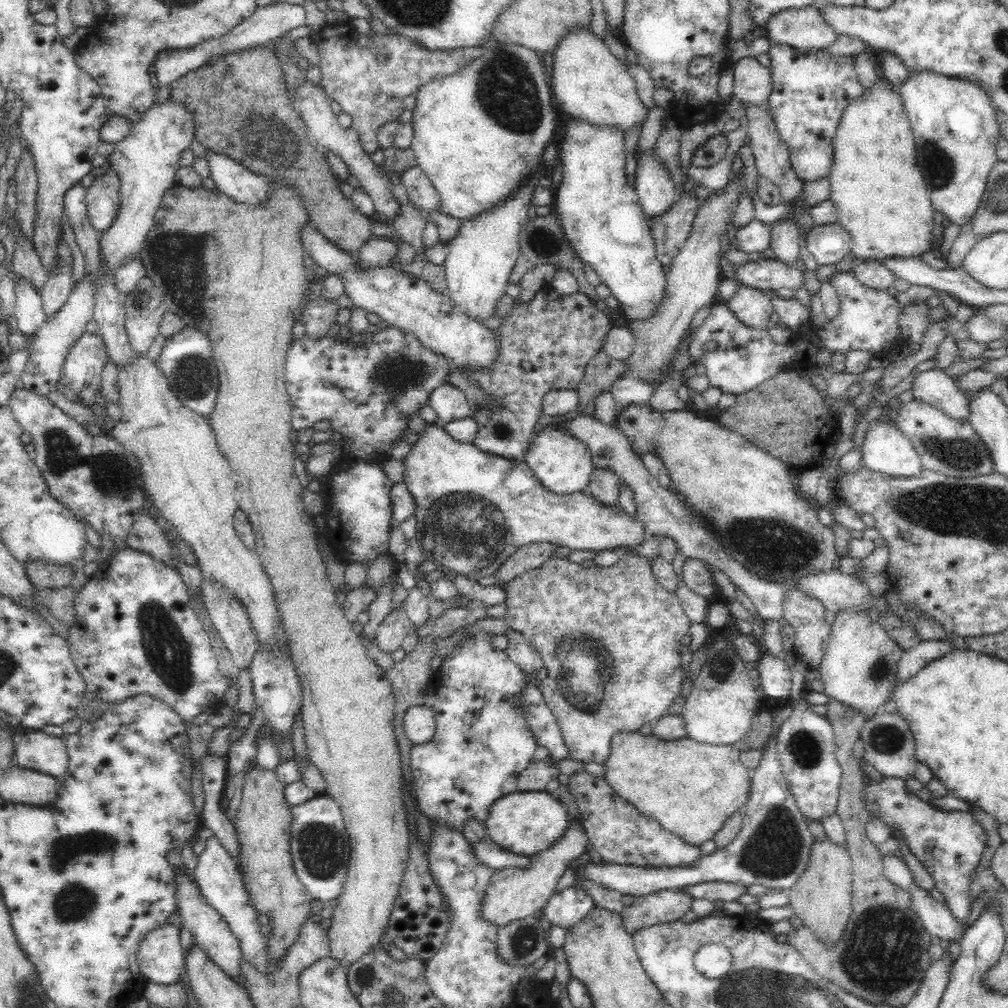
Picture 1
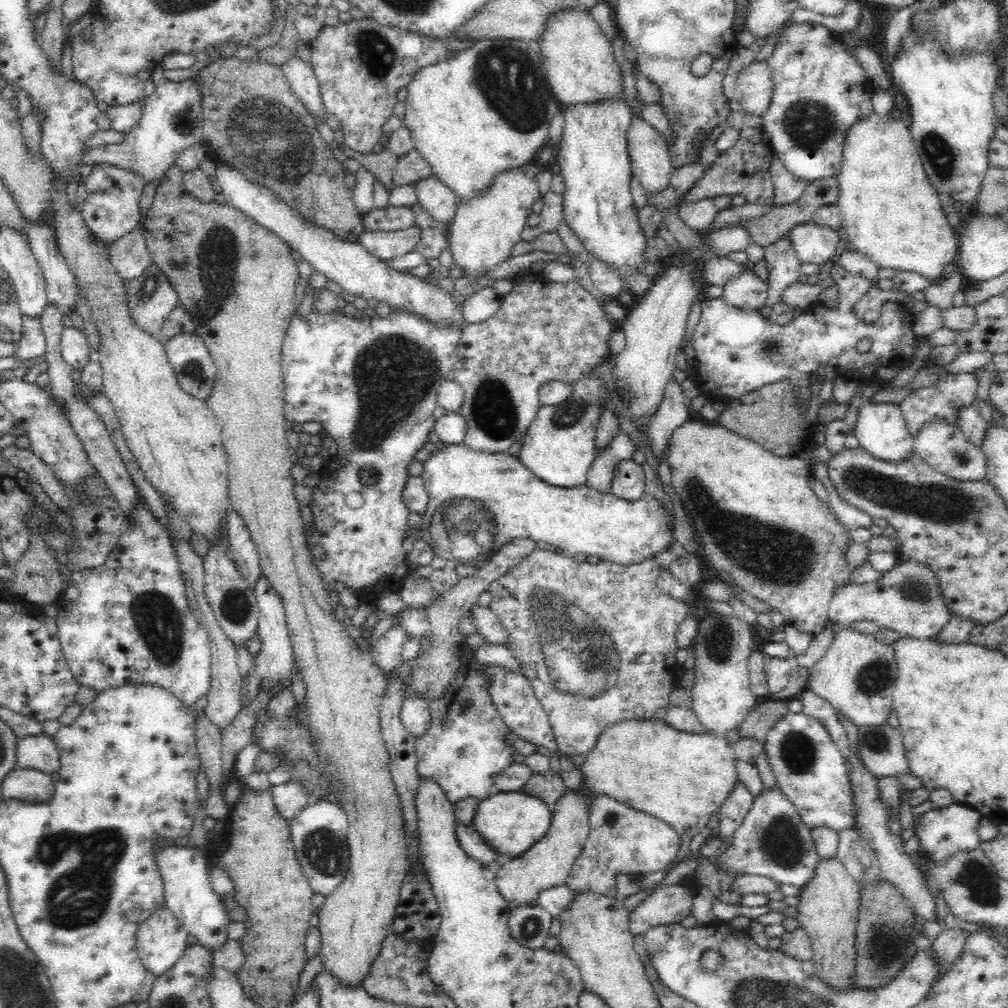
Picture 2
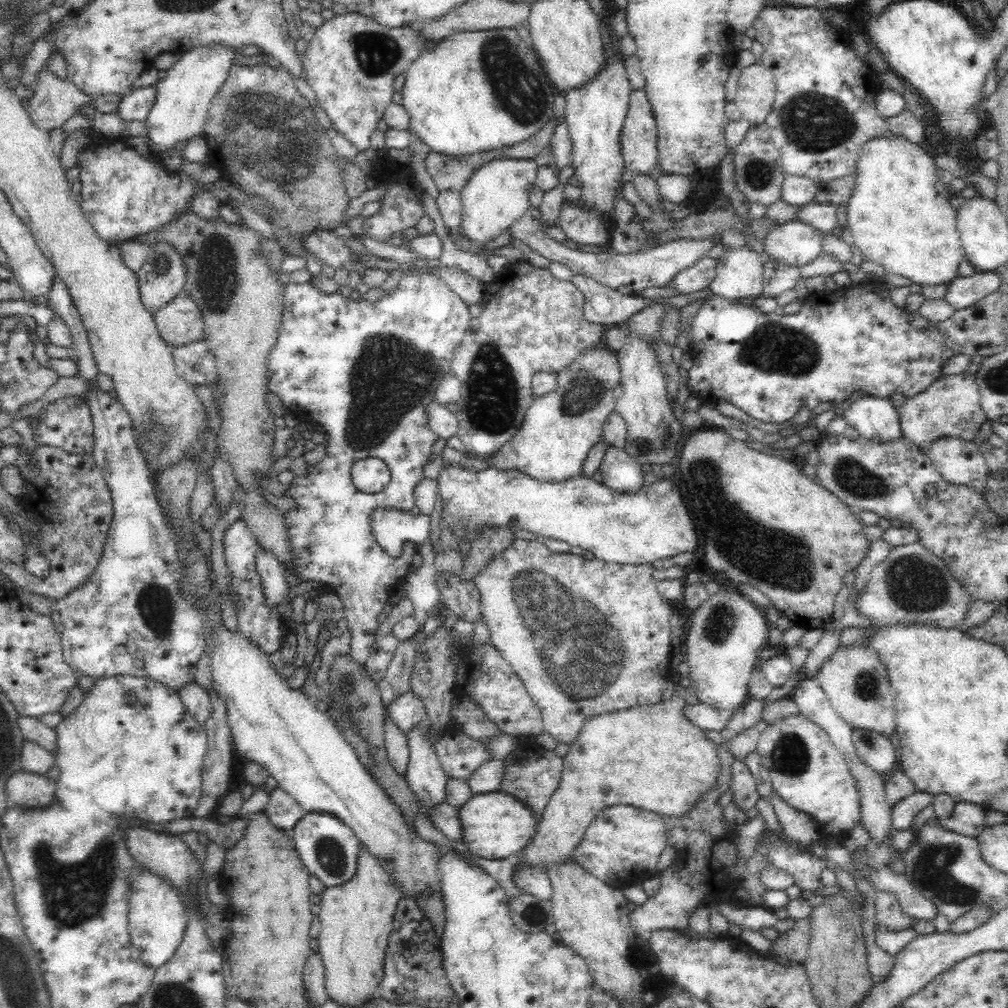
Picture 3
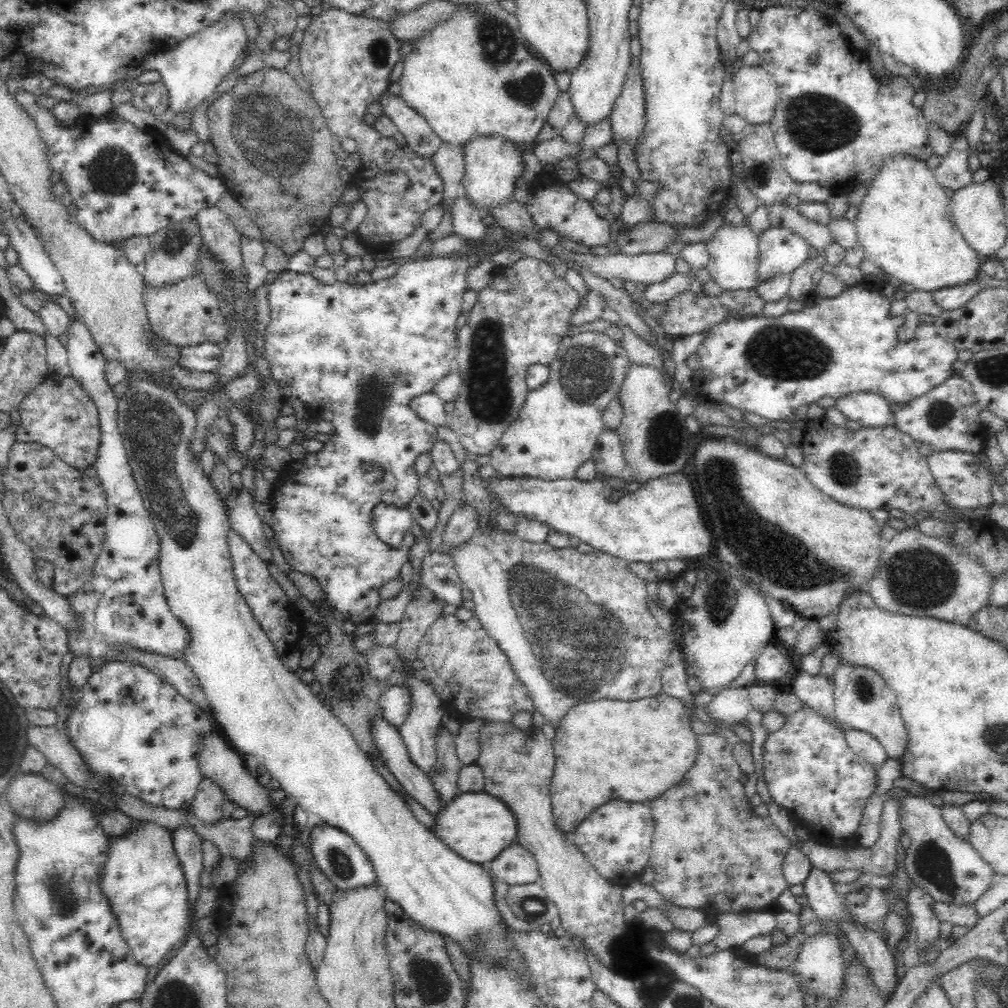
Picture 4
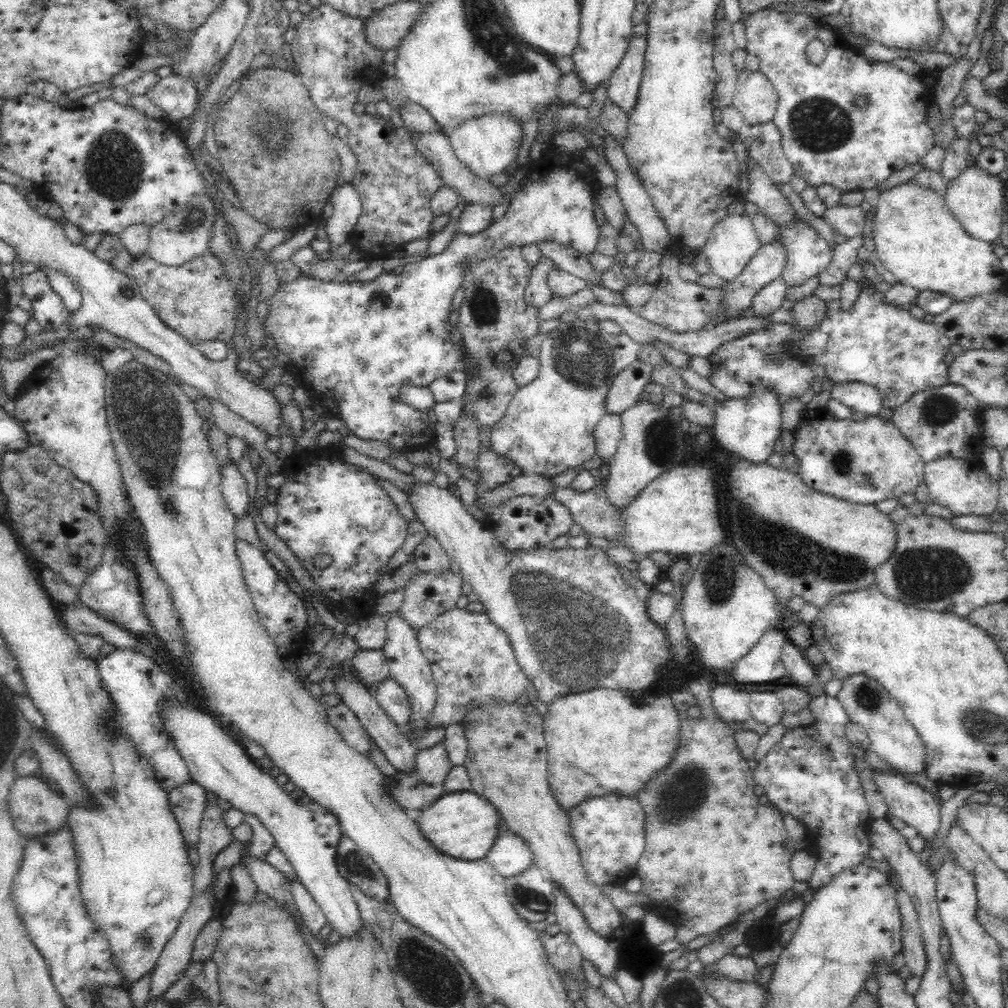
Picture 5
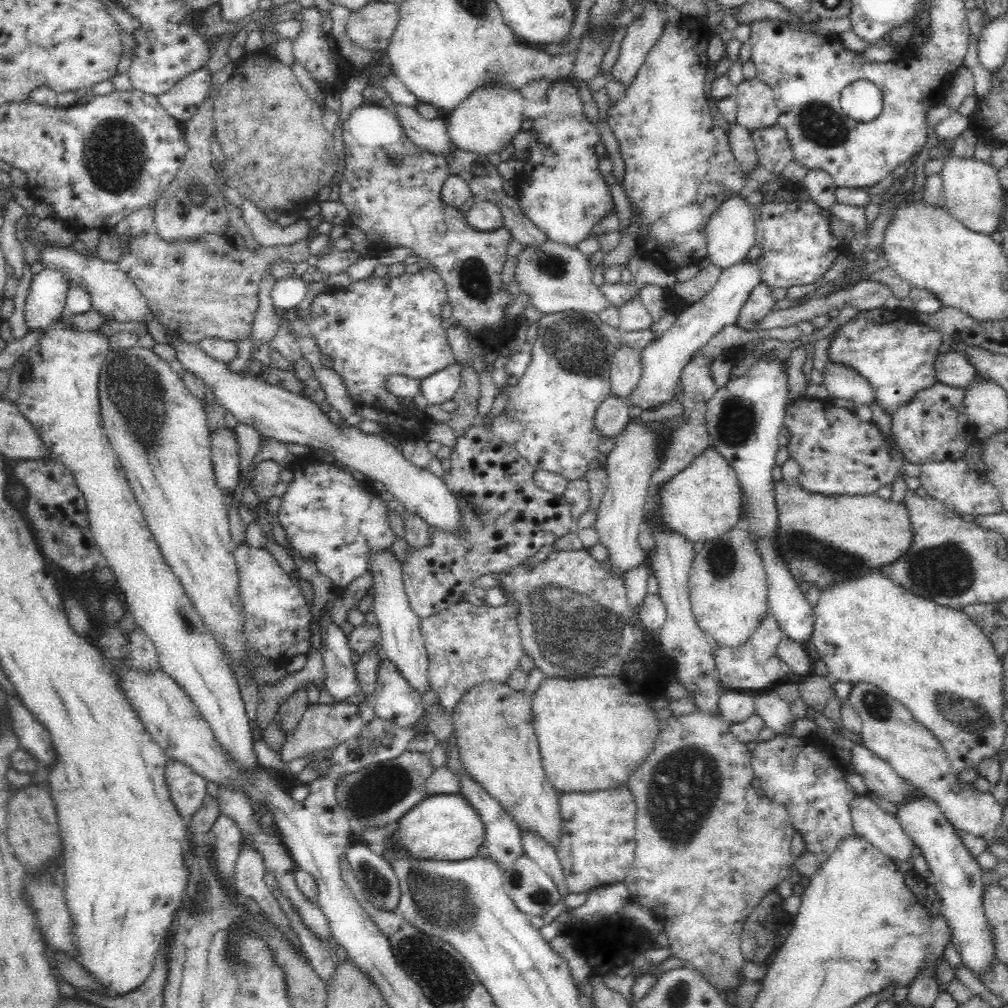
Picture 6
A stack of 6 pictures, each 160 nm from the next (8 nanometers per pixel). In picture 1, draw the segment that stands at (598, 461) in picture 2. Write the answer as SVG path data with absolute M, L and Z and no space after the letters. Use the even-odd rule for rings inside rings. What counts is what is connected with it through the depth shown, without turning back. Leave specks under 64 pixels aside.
M595 468L592 476L590 476L590 482L586 491L603 506L618 508L620 507L619 492L621 488L621 479L613 470Z

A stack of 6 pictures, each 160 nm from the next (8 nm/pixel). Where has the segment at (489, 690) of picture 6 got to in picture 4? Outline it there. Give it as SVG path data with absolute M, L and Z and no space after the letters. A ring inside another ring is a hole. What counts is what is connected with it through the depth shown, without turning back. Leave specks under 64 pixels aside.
M488 722L481 732L481 753L475 760L485 774L484 792L502 799L517 818L517 840L534 855L538 863L539 883L547 892L548 898L554 901L560 917L560 927L570 938L578 938L583 946L605 968L612 969L615 951L624 943L629 923L625 919L625 905L622 900L620 885L602 878L597 870L586 860L584 853L576 847L568 834L562 833L554 825L551 805L551 782L553 781L555 754L553 742L546 738L542 729L533 725L526 730L518 730L511 722Z

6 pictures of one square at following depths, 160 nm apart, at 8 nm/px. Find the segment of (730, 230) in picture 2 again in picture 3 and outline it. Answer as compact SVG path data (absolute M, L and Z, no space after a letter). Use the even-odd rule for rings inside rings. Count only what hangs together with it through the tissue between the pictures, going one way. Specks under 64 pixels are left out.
M526 214L526 216L518 219L509 230L514 239L526 243L532 250L536 250L538 254L545 256L550 261L566 265L574 274L578 274L578 272L585 274L600 284L613 289L618 289L622 285L630 286L632 293L639 293L651 286L667 286L672 277L690 268L697 260L708 257L709 252L714 250L714 246L721 243L715 242L712 240L713 238L703 240L682 238L660 243L652 250L627 255L615 253L615 255L600 259L596 253L572 250L572 248L552 240L548 234L542 231L540 225L540 221L534 219L530 214Z

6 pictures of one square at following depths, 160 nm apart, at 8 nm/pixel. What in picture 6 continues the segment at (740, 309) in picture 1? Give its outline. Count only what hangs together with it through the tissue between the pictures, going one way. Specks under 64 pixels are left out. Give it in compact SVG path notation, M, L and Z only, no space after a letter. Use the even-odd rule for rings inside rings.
M740 194L724 201L710 217L705 228L707 239L706 261L720 268L730 268L746 260L746 255L756 247L756 223L753 209Z

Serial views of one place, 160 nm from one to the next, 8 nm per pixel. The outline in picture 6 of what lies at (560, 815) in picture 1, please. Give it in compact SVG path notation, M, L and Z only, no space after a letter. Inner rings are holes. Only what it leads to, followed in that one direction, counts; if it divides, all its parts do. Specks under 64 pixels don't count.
M463 794L428 795L400 818L391 838L394 850L420 860L466 860L478 854L485 841L485 826Z

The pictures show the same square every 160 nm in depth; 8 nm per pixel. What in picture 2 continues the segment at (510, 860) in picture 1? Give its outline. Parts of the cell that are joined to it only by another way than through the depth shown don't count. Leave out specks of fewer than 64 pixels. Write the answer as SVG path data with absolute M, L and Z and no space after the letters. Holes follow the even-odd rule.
M457 822L457 837L460 846L468 853L470 858L474 858L484 864L502 862L504 858L500 856L474 828L474 825L466 826Z

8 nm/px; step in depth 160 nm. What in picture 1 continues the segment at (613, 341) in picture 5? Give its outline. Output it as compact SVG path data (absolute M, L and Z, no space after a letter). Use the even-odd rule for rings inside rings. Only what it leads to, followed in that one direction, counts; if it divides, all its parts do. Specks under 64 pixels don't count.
M558 419L551 427L543 428L537 435L534 444L526 452L526 464L533 471L535 478L550 493L563 495L586 491L590 476L594 472L592 455L584 443L573 438L566 427L560 429L563 422Z

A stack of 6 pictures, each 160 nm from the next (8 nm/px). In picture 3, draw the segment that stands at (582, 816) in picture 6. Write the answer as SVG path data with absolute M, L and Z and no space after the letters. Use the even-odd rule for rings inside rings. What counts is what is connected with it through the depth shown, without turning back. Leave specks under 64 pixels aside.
M630 805L609 806L600 810L590 823L571 860L600 881L620 889L628 882L640 882L652 876L660 855L669 845L666 831L659 814Z

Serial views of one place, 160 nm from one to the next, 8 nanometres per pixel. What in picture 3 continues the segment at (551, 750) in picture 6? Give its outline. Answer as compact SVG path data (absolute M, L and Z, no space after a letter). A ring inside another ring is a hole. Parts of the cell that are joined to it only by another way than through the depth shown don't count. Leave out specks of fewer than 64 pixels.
M678 686L670 700L662 700L657 705L637 706L611 712L612 714L602 714L590 718L586 726L582 726L578 738L570 745L570 752L563 757L560 784L540 816L537 831L518 854L512 880L524 865L536 867L547 874L550 867L570 861L573 850L580 844L586 829L603 808L630 805L668 817L685 817L717 785L721 769L718 746L708 738L706 731L694 726L682 713L682 706L690 693L690 689Z

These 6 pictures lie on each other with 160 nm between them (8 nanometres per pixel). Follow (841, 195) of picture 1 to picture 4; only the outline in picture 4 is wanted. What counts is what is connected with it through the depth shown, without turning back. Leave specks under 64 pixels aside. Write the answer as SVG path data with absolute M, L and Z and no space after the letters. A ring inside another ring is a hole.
M909 154L882 158L854 220L857 244L865 250L866 258L905 284L931 293L976 280L977 266L983 259L970 248L955 225L945 191L927 161Z

